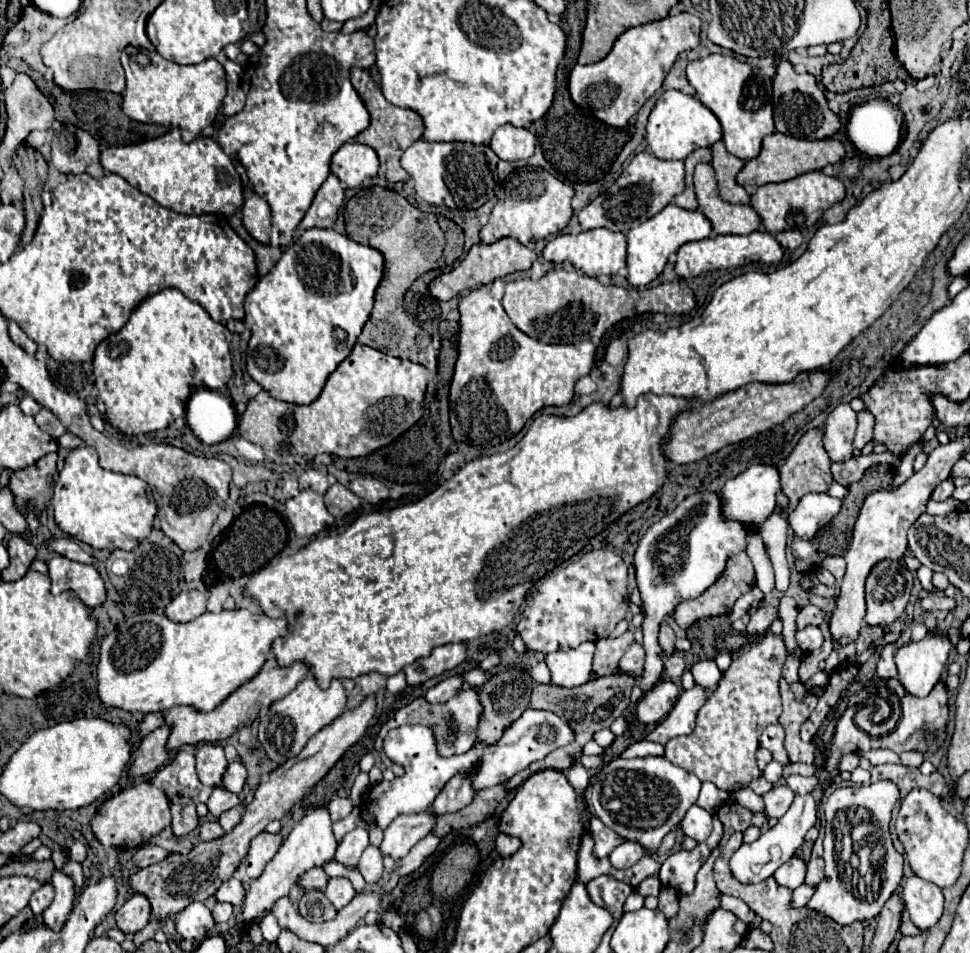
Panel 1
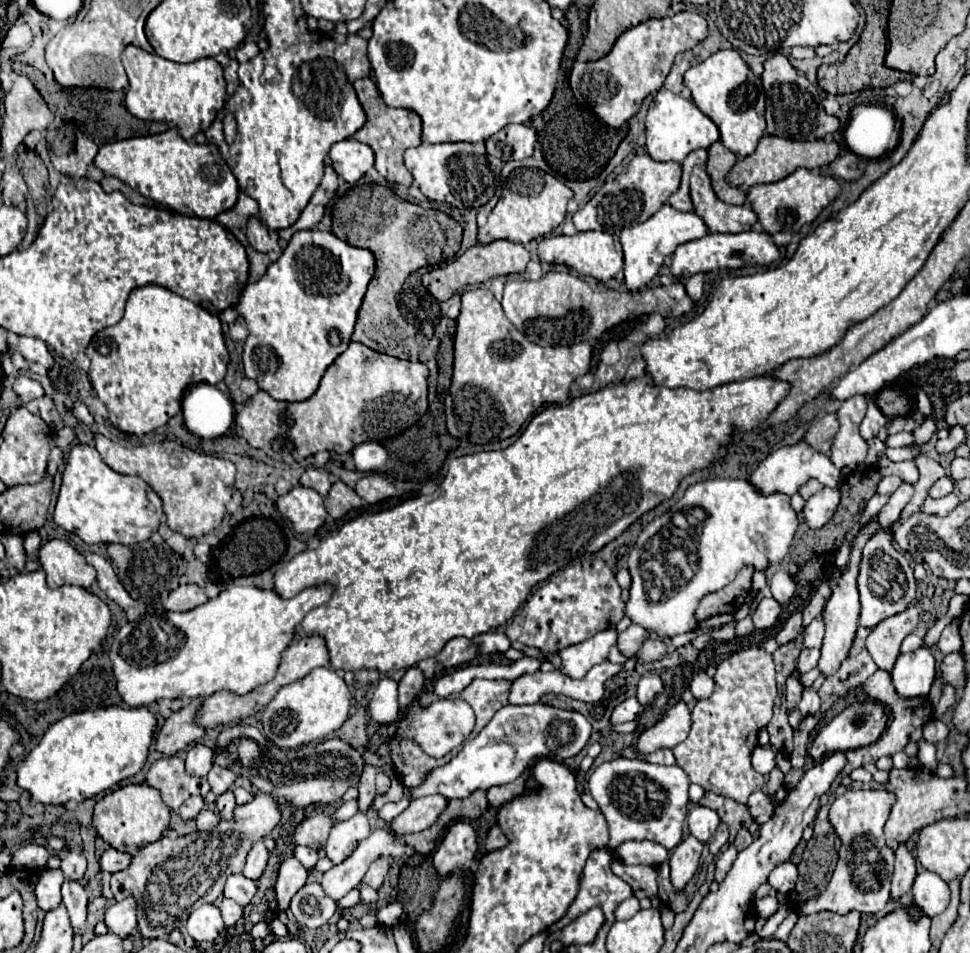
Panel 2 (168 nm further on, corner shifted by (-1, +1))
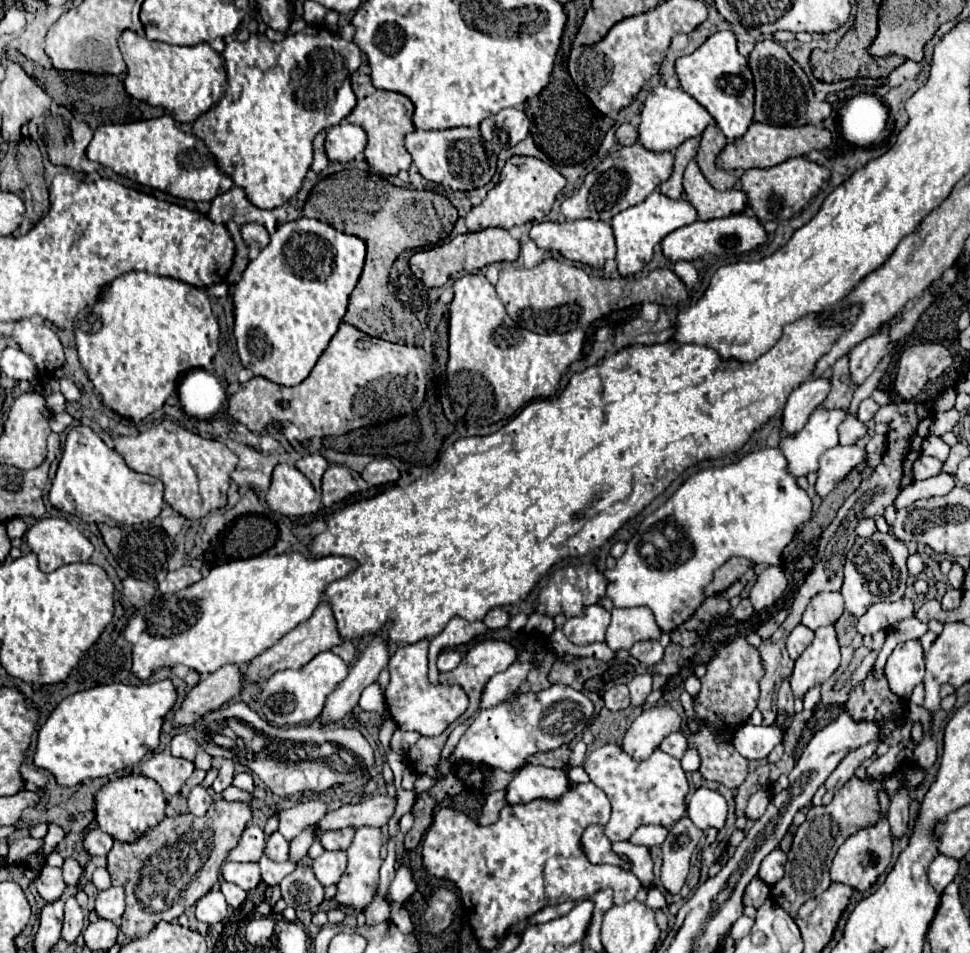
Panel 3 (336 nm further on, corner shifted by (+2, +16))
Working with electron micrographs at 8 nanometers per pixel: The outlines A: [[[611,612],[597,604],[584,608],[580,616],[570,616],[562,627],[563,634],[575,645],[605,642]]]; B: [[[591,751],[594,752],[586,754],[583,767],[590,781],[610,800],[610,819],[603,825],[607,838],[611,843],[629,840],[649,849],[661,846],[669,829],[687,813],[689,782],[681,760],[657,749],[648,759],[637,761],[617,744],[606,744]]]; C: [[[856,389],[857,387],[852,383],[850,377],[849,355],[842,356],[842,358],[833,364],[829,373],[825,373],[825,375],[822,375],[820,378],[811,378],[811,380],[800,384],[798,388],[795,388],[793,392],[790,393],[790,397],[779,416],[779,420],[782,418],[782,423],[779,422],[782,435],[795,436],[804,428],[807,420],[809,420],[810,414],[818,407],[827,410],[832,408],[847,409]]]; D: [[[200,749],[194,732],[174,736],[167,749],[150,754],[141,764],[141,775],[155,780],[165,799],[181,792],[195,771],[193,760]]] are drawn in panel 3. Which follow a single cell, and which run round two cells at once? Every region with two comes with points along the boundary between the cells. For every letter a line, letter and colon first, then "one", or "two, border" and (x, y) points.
A: one
B: two, border (668, 829), (663, 825), (648, 823), (641, 825), (629, 839)
C: two, border (829, 373), (829, 391), (821, 402), (821, 406)
D: two, border (168, 747), (173, 755), (192, 761)

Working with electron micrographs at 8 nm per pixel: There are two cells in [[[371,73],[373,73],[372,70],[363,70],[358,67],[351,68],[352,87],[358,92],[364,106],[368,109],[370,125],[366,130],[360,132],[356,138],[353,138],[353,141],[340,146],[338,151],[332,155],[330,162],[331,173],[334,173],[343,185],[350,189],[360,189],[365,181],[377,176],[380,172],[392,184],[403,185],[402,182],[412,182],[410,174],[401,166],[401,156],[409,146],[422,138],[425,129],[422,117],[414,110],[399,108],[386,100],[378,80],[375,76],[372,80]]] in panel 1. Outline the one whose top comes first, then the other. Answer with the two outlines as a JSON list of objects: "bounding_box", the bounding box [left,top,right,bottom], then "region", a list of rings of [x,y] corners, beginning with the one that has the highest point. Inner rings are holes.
[{"bounding_box":[351,67,425,185],"region":[[[358,67],[351,68],[352,87],[360,95],[360,99],[364,102],[364,106],[366,106],[370,115],[370,125],[368,125],[366,130],[360,132],[356,138],[353,138],[353,141],[370,146],[370,148],[376,151],[379,158],[380,170],[389,183],[400,185],[403,185],[402,182],[406,181],[410,183],[412,179],[410,178],[410,174],[401,166],[401,156],[409,146],[412,146],[414,142],[422,138],[425,129],[424,121],[422,121],[422,117],[414,112],[414,110],[399,108],[390,104],[384,97],[384,94],[382,94],[375,76],[374,80],[372,80],[371,73],[373,73],[372,70],[363,70]]]},{"bounding_box":[330,141,381,189],"region":[[[356,141],[346,142],[338,148],[332,155],[330,170],[350,189],[360,189],[365,181],[381,172],[376,151]]]}]

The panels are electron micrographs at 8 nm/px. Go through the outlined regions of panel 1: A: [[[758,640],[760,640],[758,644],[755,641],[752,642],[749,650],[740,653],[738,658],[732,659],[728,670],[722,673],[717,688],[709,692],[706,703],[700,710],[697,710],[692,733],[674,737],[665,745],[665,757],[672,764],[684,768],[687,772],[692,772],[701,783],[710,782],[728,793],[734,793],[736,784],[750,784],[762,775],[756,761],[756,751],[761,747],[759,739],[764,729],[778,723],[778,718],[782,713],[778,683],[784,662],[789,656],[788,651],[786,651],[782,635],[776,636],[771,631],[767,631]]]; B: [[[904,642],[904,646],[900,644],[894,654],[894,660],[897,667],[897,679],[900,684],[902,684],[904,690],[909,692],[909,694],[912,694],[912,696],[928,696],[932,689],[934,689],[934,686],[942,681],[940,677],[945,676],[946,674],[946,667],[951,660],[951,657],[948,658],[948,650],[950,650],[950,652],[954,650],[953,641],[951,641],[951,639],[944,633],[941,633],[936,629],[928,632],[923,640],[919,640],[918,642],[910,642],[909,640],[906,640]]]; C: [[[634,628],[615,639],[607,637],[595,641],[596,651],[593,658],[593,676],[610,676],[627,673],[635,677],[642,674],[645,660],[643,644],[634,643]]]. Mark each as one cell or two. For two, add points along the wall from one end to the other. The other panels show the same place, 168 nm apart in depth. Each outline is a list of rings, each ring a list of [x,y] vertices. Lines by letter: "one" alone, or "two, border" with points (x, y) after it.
A: one
B: one
C: two, border (633, 642), (616, 662), (616, 669), (618, 671)

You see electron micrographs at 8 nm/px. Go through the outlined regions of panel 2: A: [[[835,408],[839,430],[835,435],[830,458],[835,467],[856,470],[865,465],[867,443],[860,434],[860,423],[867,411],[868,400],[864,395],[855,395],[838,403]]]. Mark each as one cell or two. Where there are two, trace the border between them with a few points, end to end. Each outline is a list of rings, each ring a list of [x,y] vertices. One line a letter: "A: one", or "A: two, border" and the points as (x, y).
A: one

